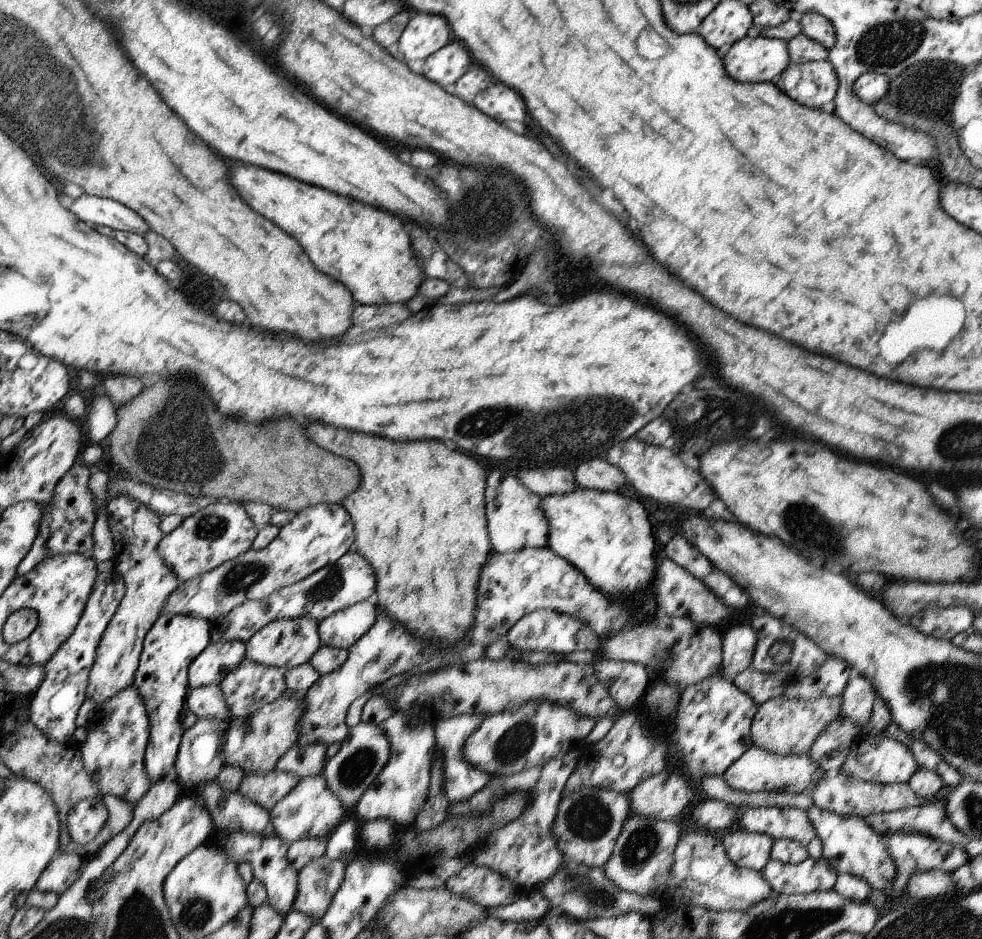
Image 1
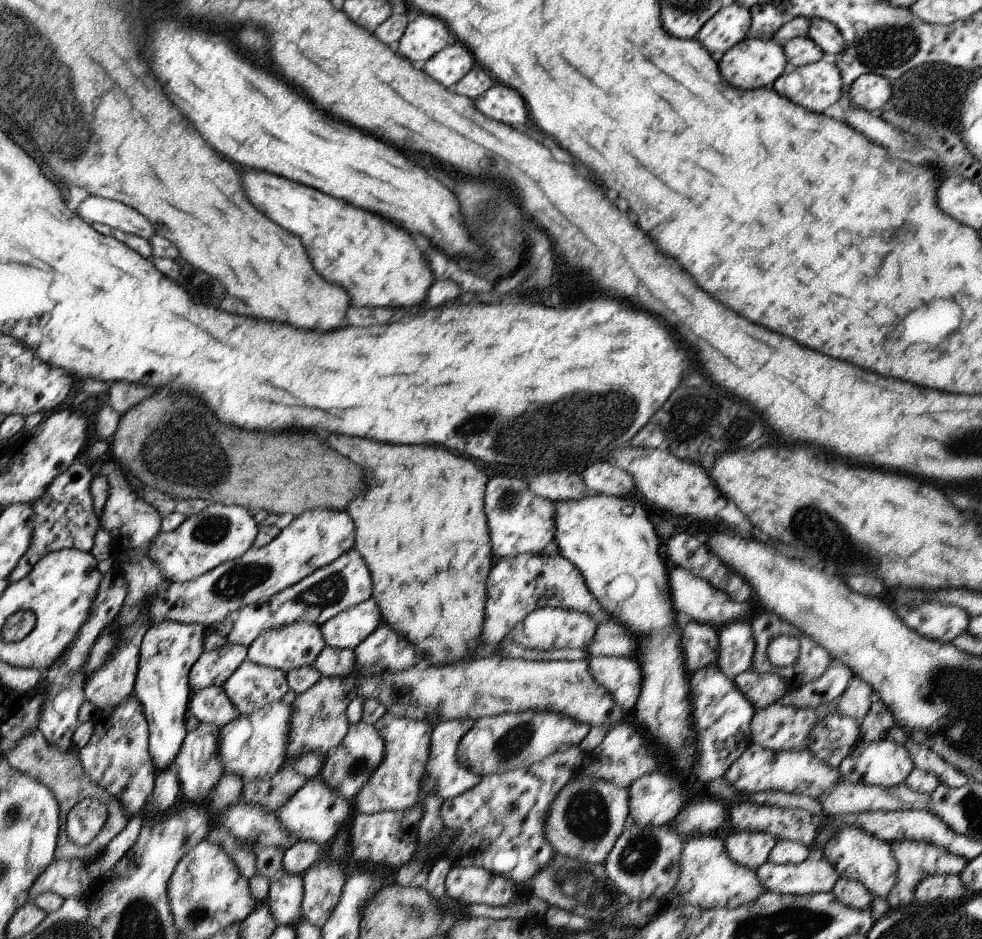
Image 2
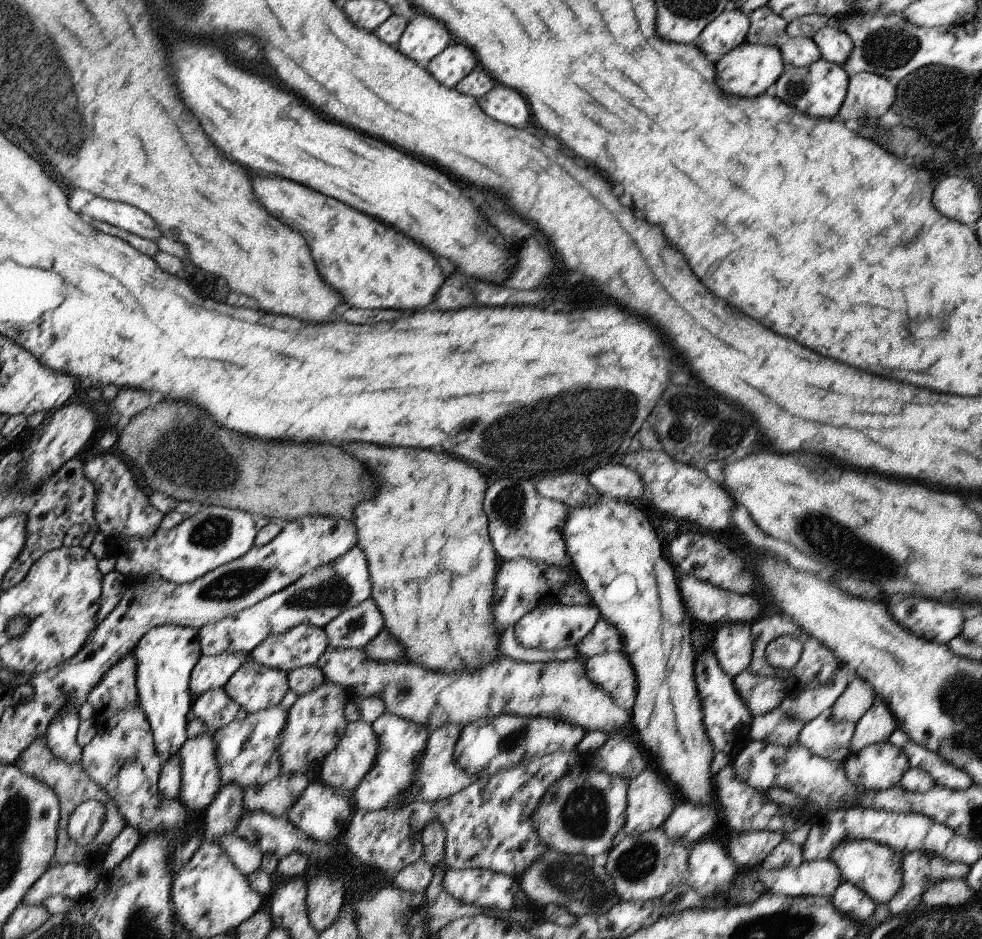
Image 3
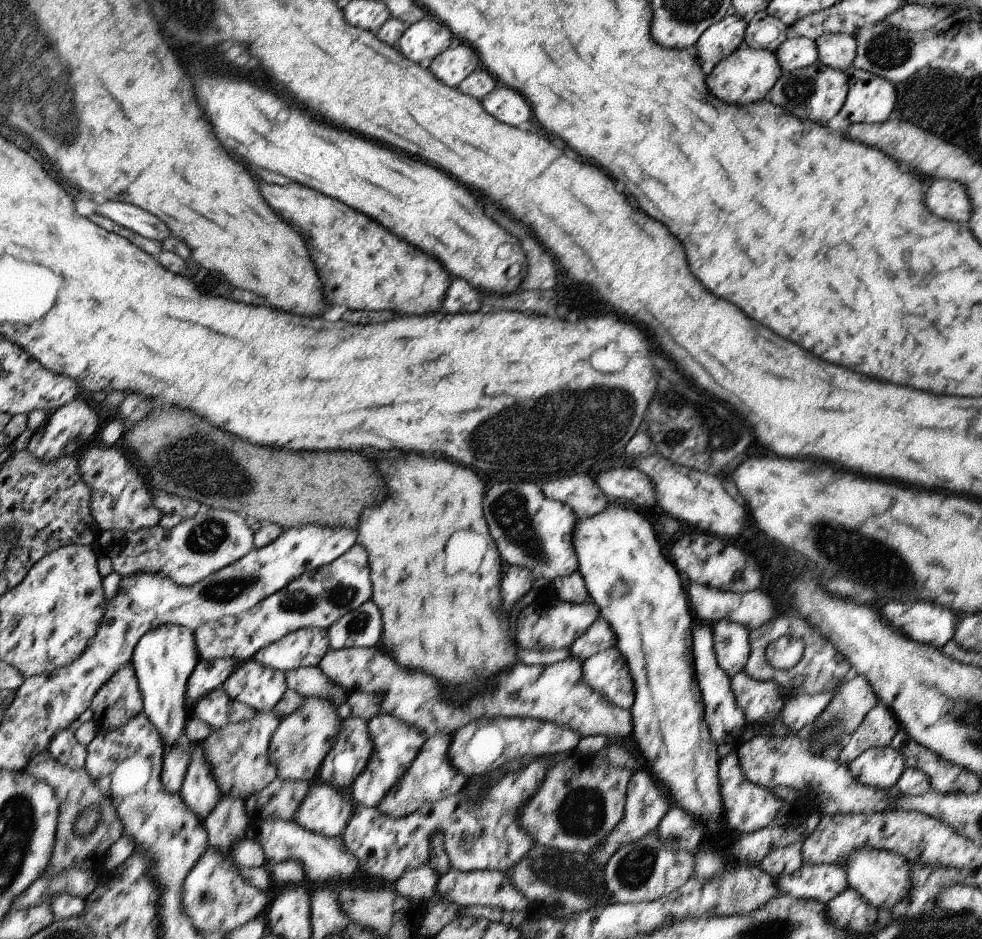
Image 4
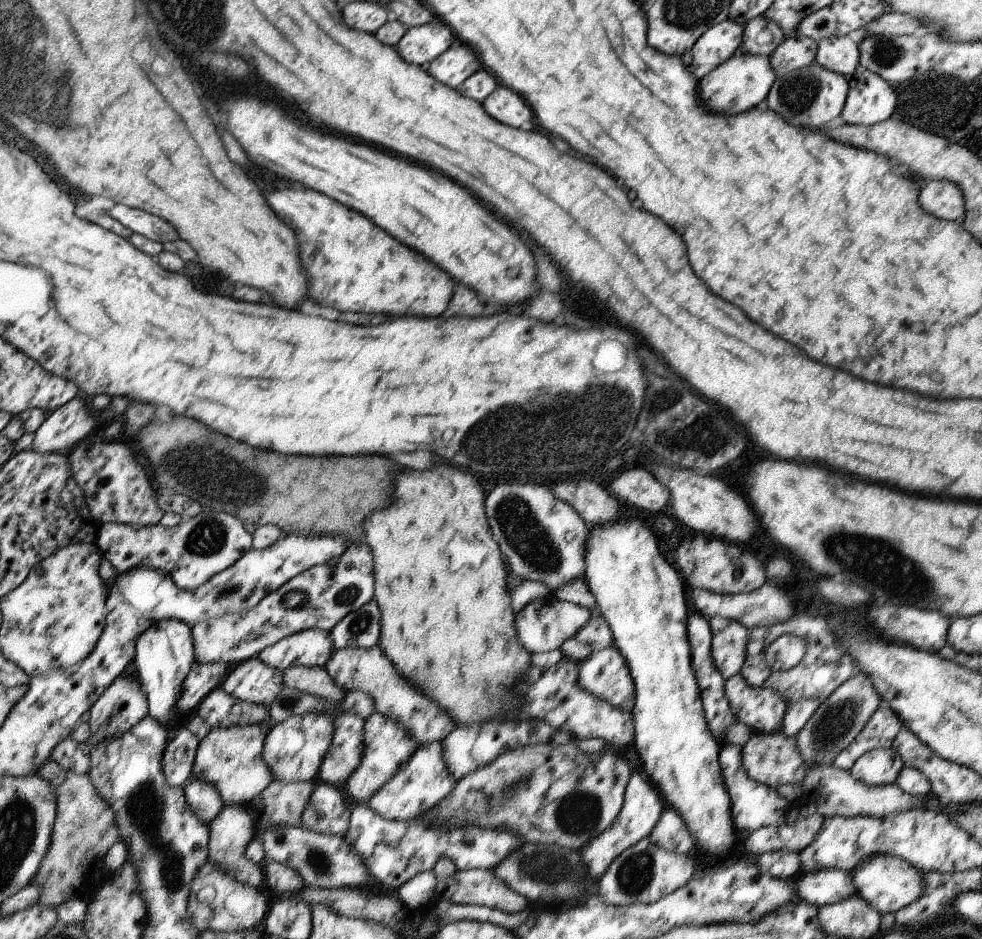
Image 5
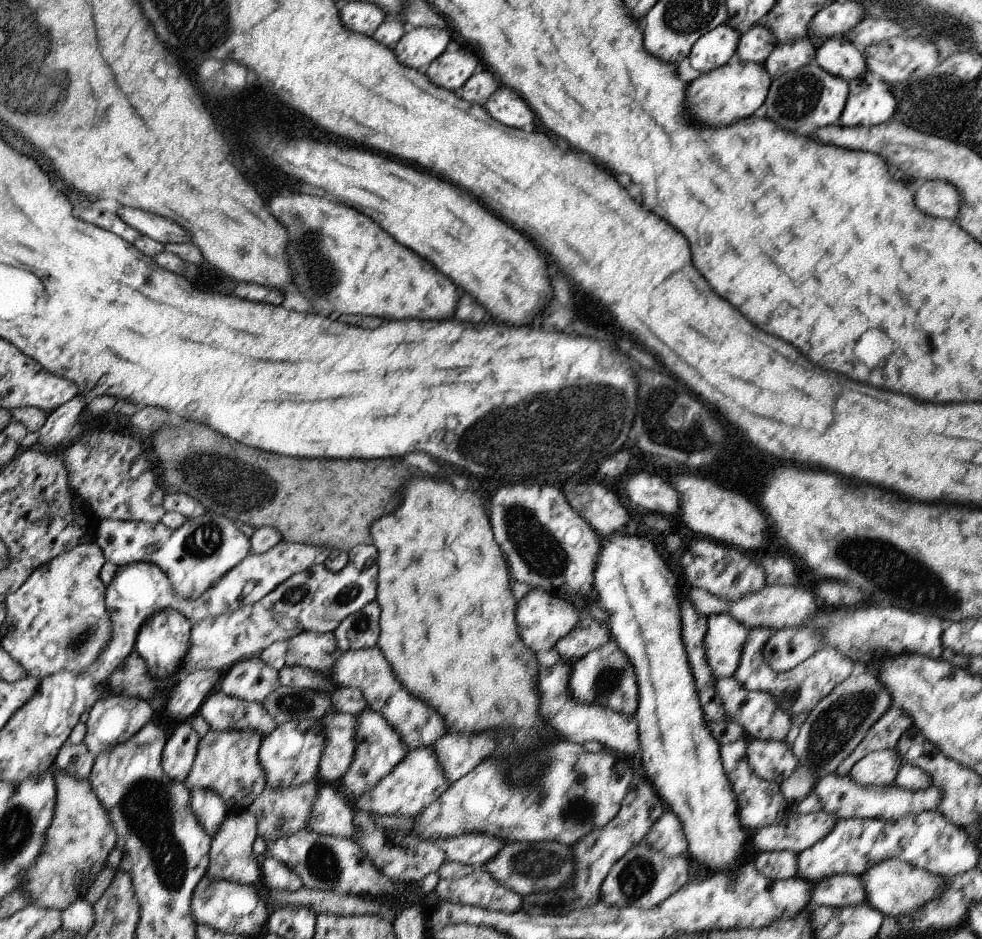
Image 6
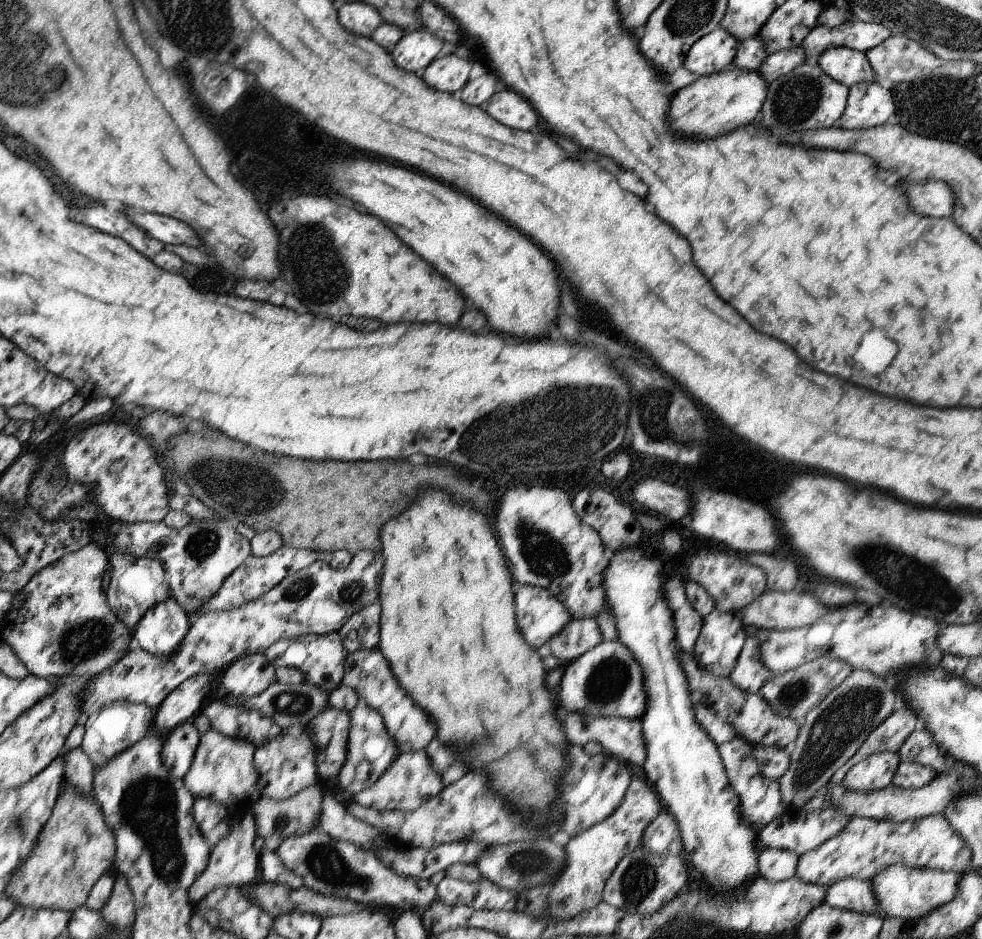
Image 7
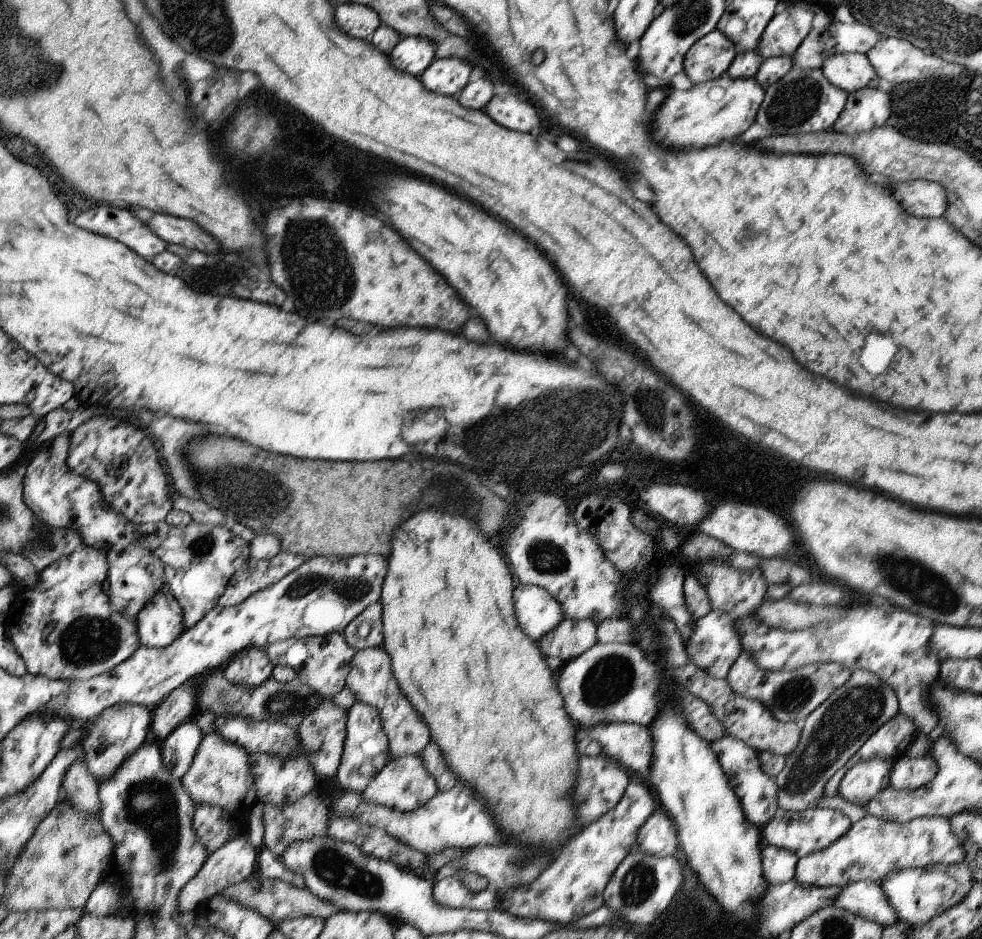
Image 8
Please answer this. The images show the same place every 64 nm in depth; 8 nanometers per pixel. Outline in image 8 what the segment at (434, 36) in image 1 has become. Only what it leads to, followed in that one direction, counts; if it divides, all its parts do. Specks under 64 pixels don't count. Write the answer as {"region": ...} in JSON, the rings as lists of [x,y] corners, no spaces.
{"region":[[[404,37],[390,52],[390,60],[396,68],[412,76],[420,76],[422,70],[436,60],[436,48],[435,42],[425,37]]]}

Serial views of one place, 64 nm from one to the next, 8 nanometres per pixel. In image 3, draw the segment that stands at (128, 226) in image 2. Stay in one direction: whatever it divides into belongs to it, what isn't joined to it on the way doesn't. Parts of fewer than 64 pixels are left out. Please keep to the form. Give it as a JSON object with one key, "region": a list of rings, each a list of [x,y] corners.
{"region":[[[94,198],[82,208],[82,216],[90,220],[100,220],[114,224],[118,228],[126,228],[126,232],[134,232],[138,236],[146,236],[150,240],[156,240],[160,236],[160,226],[142,210],[122,204],[122,202],[112,202],[112,200],[102,200]]]}

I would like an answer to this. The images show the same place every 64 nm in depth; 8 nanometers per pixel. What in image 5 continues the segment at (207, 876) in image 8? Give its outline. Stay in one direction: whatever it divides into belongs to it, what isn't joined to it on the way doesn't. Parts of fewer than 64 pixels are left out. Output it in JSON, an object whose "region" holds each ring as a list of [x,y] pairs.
{"region":[[[240,804],[226,805],[217,818],[208,825],[210,863],[217,865],[222,871],[229,873],[234,879],[252,885],[253,888],[265,889],[265,870],[262,865],[253,864],[245,858],[246,846],[256,836],[254,822],[244,806]]]}

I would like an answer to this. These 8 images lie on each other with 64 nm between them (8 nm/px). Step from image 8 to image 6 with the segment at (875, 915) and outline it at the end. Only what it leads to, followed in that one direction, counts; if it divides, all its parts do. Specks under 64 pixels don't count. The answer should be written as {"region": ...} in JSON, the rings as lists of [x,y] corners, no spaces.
{"region":[[[838,874],[814,882],[810,894],[809,908],[820,906],[833,908],[866,903],[862,882],[858,876]]]}

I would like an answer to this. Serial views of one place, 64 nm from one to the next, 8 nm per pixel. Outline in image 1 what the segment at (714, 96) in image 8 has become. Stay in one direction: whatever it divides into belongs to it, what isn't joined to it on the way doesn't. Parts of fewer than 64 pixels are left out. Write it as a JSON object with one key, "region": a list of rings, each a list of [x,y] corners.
{"region":[[[747,35],[724,56],[726,72],[740,82],[770,82],[788,68],[790,57],[785,40]]]}

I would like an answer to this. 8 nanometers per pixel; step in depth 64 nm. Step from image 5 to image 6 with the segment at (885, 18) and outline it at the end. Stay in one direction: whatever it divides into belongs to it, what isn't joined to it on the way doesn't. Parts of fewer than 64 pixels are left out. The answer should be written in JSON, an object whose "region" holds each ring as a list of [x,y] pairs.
{"region":[[[867,17],[862,20],[852,31],[842,35],[849,39],[863,52],[868,46],[899,35],[905,35],[905,29],[895,19],[874,19]]]}

